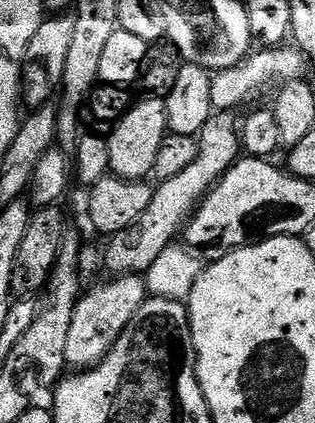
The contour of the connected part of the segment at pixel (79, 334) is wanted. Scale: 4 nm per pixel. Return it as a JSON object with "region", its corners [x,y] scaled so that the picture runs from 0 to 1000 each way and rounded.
{"region":[[[371,652],[346,664],[359,667],[333,667],[289,688],[279,683],[244,709],[216,778],[206,856],[210,868],[235,877],[267,879],[324,856],[340,832],[352,832],[352,823],[378,804],[390,775],[416,766],[416,747],[441,738],[463,709],[467,678],[457,655]]]}

